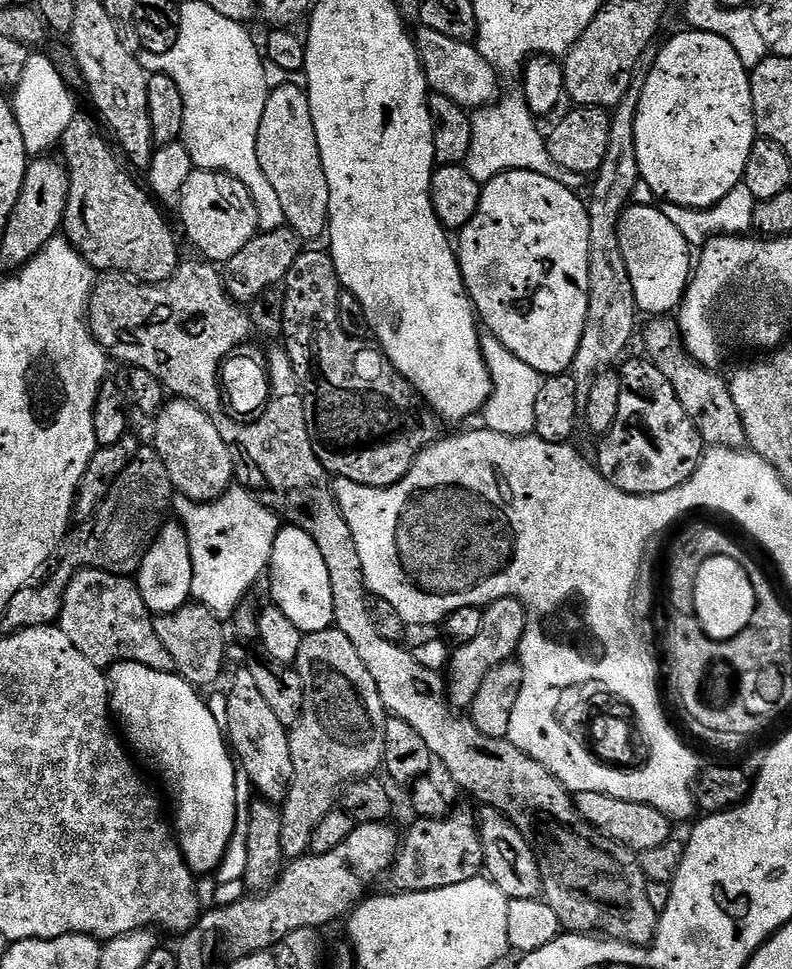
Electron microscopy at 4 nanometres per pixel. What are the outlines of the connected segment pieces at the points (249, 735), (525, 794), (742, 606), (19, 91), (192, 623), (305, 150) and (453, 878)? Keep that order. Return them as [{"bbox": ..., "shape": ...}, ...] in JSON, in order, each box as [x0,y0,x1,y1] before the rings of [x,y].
[{"bbox":[226,666,294,802],"shape":[[[247,666],[240,668],[240,673],[232,680],[232,689],[228,692],[228,724],[226,720],[226,739],[230,751],[238,761],[241,773],[248,775],[248,780],[257,788],[263,799],[283,802],[290,790],[294,774],[294,762],[290,758],[289,729],[278,722],[274,710],[262,699],[262,693],[254,683],[254,674]]]},{"bbox":[88,258,658,933],"shape":[[[203,258],[195,259],[181,259],[172,279],[160,284],[137,282],[123,272],[103,273],[97,279],[92,297],[88,300],[88,329],[92,331],[92,337],[104,347],[113,361],[121,360],[132,368],[150,370],[150,374],[154,374],[154,378],[158,378],[158,382],[162,382],[162,386],[173,397],[188,400],[201,408],[212,419],[214,426],[218,426],[218,434],[222,434],[230,450],[234,476],[239,487],[253,492],[264,503],[265,509],[272,511],[273,508],[281,516],[281,521],[298,526],[298,530],[306,530],[306,534],[314,538],[322,559],[326,561],[326,570],[330,573],[330,590],[334,593],[334,608],[337,610],[334,626],[339,632],[346,634],[346,638],[350,638],[354,650],[358,650],[358,658],[362,658],[366,670],[370,670],[370,678],[374,678],[378,694],[382,694],[385,713],[406,722],[414,729],[414,734],[418,734],[418,738],[422,738],[422,742],[430,746],[430,754],[434,754],[437,765],[443,771],[445,768],[456,779],[458,787],[473,792],[473,797],[489,800],[506,814],[506,818],[510,818],[514,830],[518,830],[522,842],[526,842],[526,850],[530,850],[534,858],[539,895],[556,911],[561,925],[564,928],[597,933],[650,933],[656,922],[658,909],[650,902],[650,877],[640,857],[641,849],[620,838],[599,840],[598,837],[591,836],[568,809],[568,800],[564,797],[565,781],[541,757],[524,747],[516,736],[484,727],[476,719],[475,707],[444,708],[443,698],[436,696],[432,689],[433,673],[422,666],[417,655],[407,647],[404,649],[403,643],[395,644],[378,634],[372,617],[370,596],[364,583],[362,558],[358,558],[358,545],[355,544],[354,534],[350,534],[350,526],[346,526],[346,518],[342,518],[342,510],[332,493],[330,473],[316,457],[316,451],[310,442],[304,413],[302,380],[298,375],[297,365],[296,368],[292,365],[293,357],[280,346],[267,353],[271,395],[259,418],[241,422],[226,411],[222,403],[220,365],[228,353],[234,351],[239,344],[245,343],[251,337],[248,335],[253,335],[252,317],[235,300],[229,298],[224,289],[221,269]]]},{"bbox":[692,551,756,640],"shape":[[[739,551],[710,554],[702,566],[698,566],[698,578],[694,578],[694,606],[692,612],[696,616],[695,623],[700,631],[705,632],[711,640],[734,640],[738,634],[744,633],[756,618],[756,587],[754,576],[750,574],[750,563],[740,557]]]},{"bbox":[10,55,78,154],"shape":[[[29,55],[26,70],[22,70],[22,78],[16,84],[14,95],[10,100],[12,111],[16,114],[18,130],[22,132],[24,145],[29,154],[47,153],[44,151],[48,148],[48,136],[59,138],[78,114],[78,108],[72,101],[59,70],[52,65],[52,60],[48,56]]]},{"bbox":[155,602,224,690],"shape":[[[189,602],[184,607],[165,612],[155,617],[156,633],[166,646],[170,658],[174,658],[176,672],[183,676],[189,684],[204,690],[220,676],[224,668],[224,628],[221,617],[215,616],[209,608],[198,603]]]},{"bbox":[258,84,330,242],"shape":[[[284,84],[269,91],[266,110],[262,110],[262,126],[258,126],[258,162],[262,166],[262,174],[266,174],[282,202],[285,225],[294,229],[301,241],[308,242],[325,235],[330,186],[326,182],[326,170],[318,150],[318,134],[314,134],[308,93],[298,84]]]},{"bbox":[390,818,482,894],"shape":[[[412,818],[390,869],[396,892],[426,894],[434,890],[446,890],[446,886],[458,886],[458,882],[466,882],[466,878],[477,875],[482,861],[476,838],[467,827],[455,828],[453,824],[435,824],[429,820]]]}]

